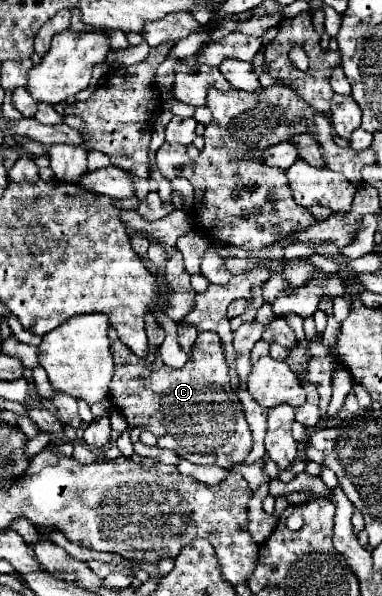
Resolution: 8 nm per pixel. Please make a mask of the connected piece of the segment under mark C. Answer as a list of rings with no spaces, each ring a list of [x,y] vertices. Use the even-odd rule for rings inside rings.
[[[212,331],[200,333],[194,355],[182,369],[162,367],[158,371],[146,371],[144,363],[150,364],[155,359],[151,347],[145,359],[138,359],[119,339],[111,345],[111,353],[114,355],[114,379],[110,383],[110,399],[118,409],[122,409],[130,425],[144,425],[148,431],[152,431],[158,437],[158,447],[178,451],[180,457],[196,465],[228,467],[230,463],[242,463],[248,457],[252,449],[252,433],[248,429],[248,421],[238,395],[230,387],[228,361],[218,335],[214,335]],[[140,375],[146,377],[144,383],[140,381]]]

